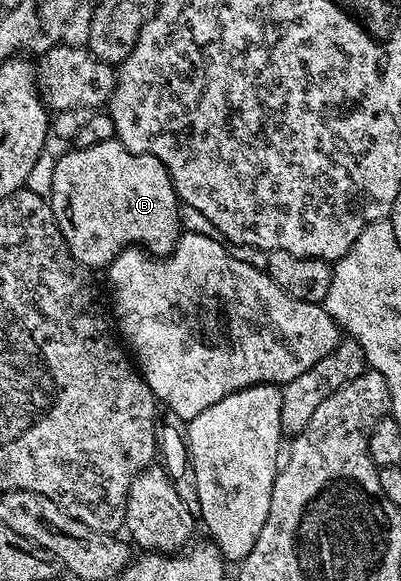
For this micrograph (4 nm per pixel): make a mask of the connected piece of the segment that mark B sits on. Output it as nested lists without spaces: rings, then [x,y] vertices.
[[[117,140],[93,144],[93,148],[68,150],[68,154],[60,153],[55,159],[49,201],[61,236],[69,252],[73,252],[75,261],[88,268],[106,268],[122,250],[131,247],[145,248],[152,256],[166,256],[175,251],[175,245],[181,237],[181,203],[175,195],[165,164],[161,164],[157,156],[134,154]]]

